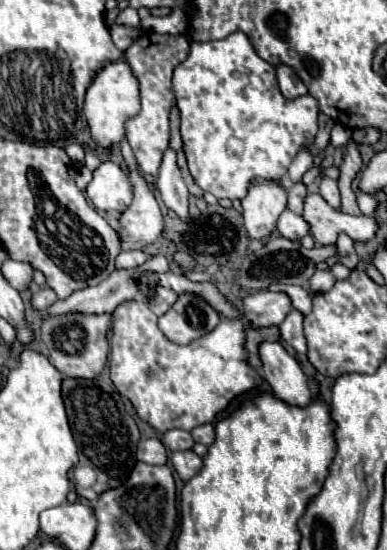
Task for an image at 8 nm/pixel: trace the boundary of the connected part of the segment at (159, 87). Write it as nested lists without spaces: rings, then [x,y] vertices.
[[[145,33],[125,51],[125,59],[131,65],[131,71],[139,81],[139,97],[141,97],[141,111],[127,121],[125,131],[127,131],[129,145],[133,147],[137,165],[145,175],[159,173],[165,147],[169,147],[169,137],[171,137],[169,135],[169,111],[175,101],[171,77],[173,77],[173,69],[187,59],[187,53],[189,53],[187,37],[157,35],[157,33]]]

